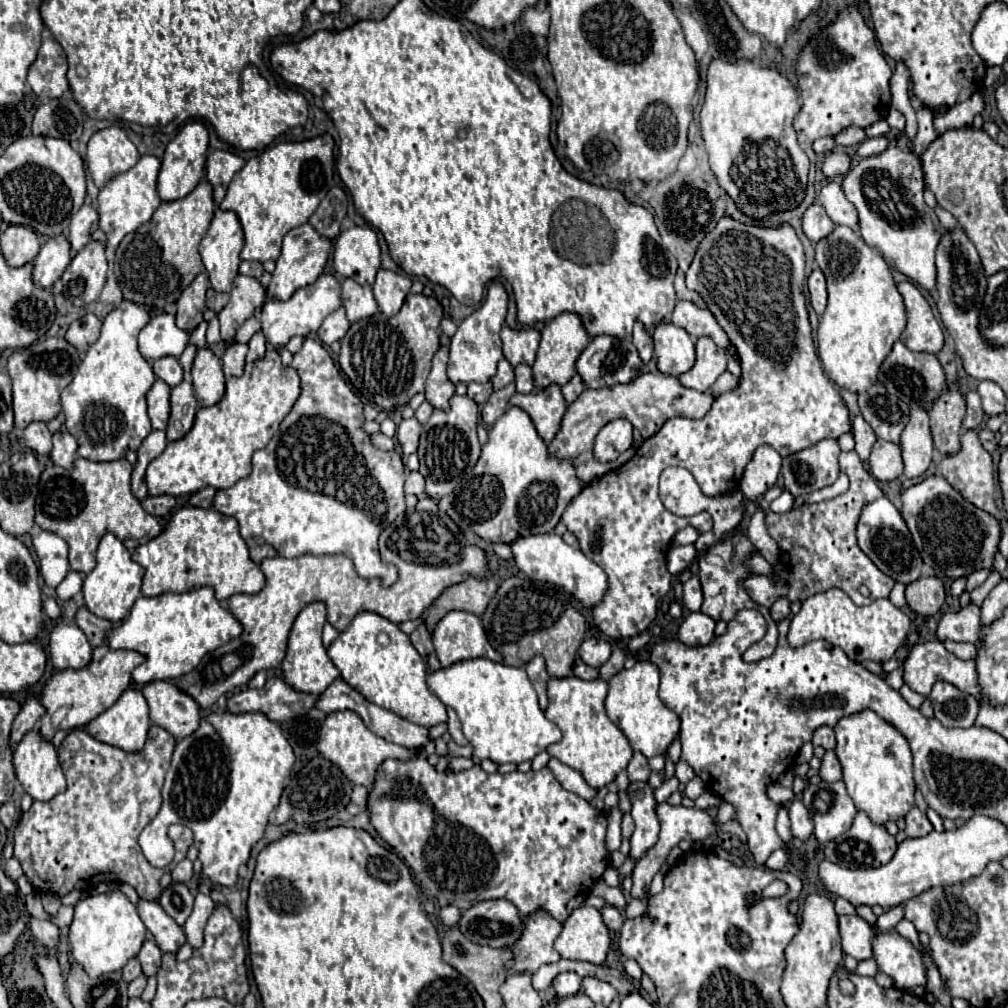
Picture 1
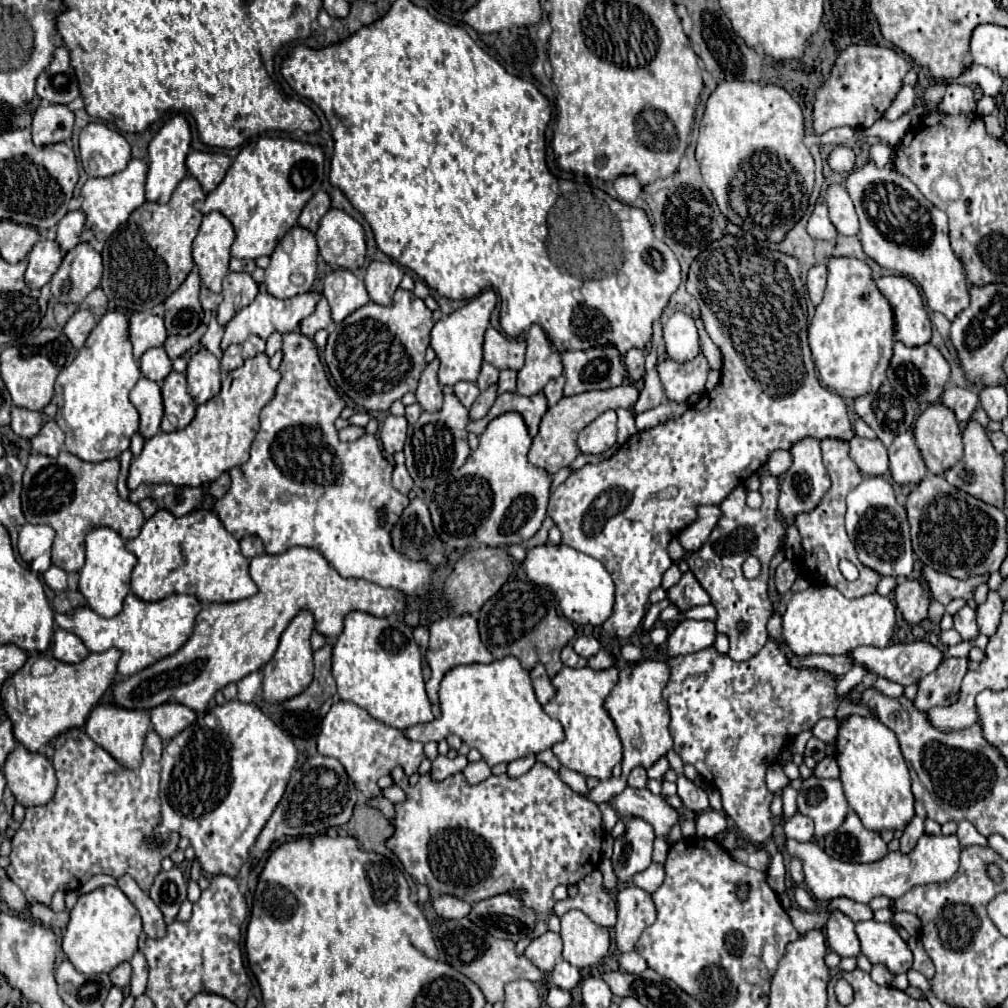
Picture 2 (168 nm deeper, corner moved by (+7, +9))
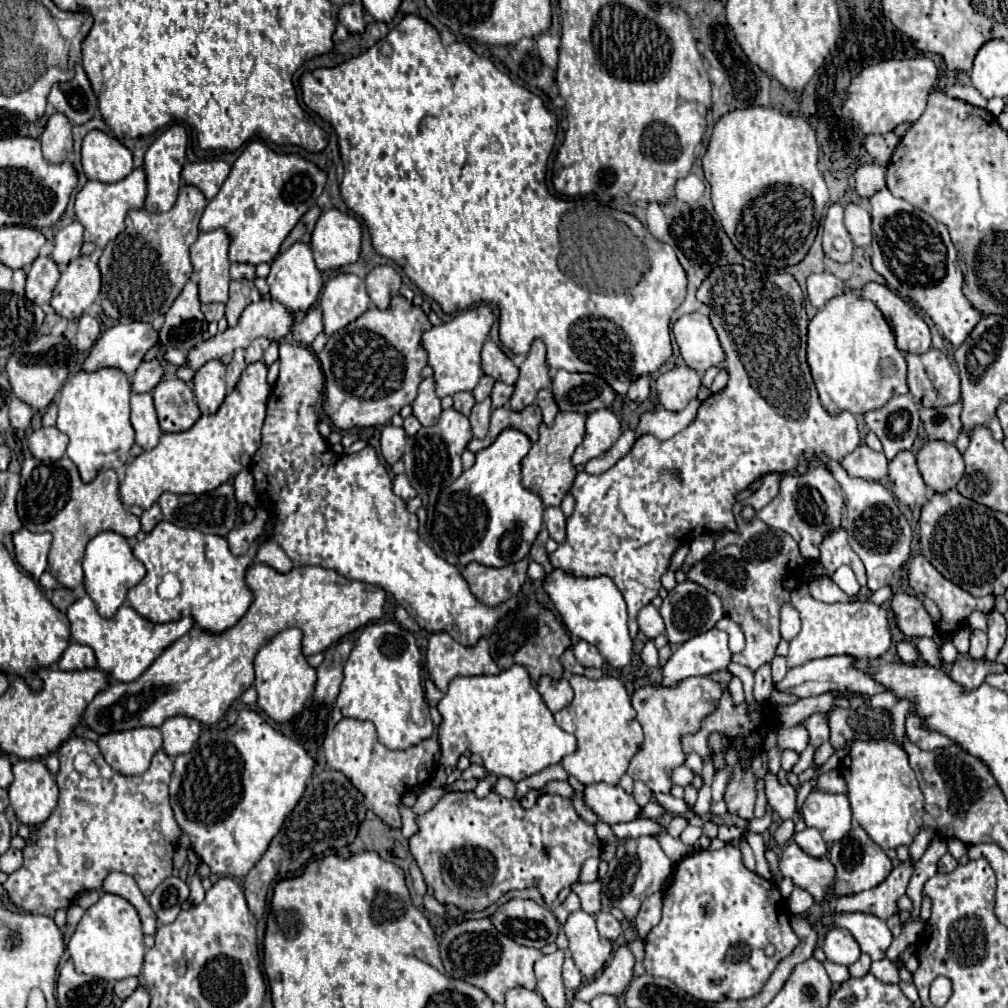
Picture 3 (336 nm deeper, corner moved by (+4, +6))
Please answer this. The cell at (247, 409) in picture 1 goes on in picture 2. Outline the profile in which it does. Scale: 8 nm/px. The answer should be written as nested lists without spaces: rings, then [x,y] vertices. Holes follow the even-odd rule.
[[[257,353],[239,369],[233,369],[223,379],[219,395],[197,407],[193,421],[173,433],[157,433],[147,439],[143,453],[131,461],[129,489],[137,489],[141,483],[157,485],[189,485],[199,487],[215,481],[221,473],[227,473],[235,465],[243,465],[249,459],[249,447],[259,431],[259,413],[275,397],[279,385],[279,371],[269,367],[267,353]]]

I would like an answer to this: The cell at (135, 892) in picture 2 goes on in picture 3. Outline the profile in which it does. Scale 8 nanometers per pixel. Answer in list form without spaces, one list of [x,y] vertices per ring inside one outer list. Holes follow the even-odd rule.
[[[110,872],[102,884],[102,892],[108,894],[118,894],[122,898],[126,898],[136,912],[140,914],[142,926],[144,926],[144,934],[154,934],[156,932],[156,914],[152,912],[148,900],[142,896],[138,884],[134,882],[132,876],[122,874],[122,872]]]

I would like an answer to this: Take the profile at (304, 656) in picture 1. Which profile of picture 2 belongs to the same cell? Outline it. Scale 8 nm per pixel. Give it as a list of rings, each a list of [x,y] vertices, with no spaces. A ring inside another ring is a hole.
[[[303,609],[299,611],[291,623],[287,625],[287,629],[281,635],[279,647],[273,655],[273,659],[263,667],[263,699],[271,701],[271,703],[279,703],[285,699],[291,699],[295,695],[299,695],[301,691],[307,689],[307,685],[313,679],[313,649],[311,649],[311,633],[315,629],[315,621],[313,615]]]

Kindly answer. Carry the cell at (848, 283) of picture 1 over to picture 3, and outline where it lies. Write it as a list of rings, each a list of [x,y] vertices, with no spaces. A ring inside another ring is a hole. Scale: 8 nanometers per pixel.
[[[846,290],[842,296],[832,298],[808,324],[808,366],[812,380],[816,384],[818,396],[826,412],[836,416],[848,410],[850,414],[866,414],[874,408],[888,404],[892,396],[908,394],[906,388],[906,358],[896,348],[894,334],[886,324],[882,312],[872,304],[862,300],[854,290]]]

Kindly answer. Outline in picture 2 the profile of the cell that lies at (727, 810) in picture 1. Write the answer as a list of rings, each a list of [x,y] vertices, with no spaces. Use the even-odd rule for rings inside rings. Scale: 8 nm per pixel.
[[[707,809],[697,815],[697,835],[699,837],[713,837],[727,829],[727,817],[713,809]]]

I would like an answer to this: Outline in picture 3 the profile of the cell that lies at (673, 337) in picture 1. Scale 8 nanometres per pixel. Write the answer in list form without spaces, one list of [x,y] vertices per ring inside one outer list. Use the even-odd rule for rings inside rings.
[[[690,312],[674,324],[674,338],[680,346],[684,362],[696,370],[706,372],[712,366],[722,366],[726,356],[710,318],[702,312]]]

